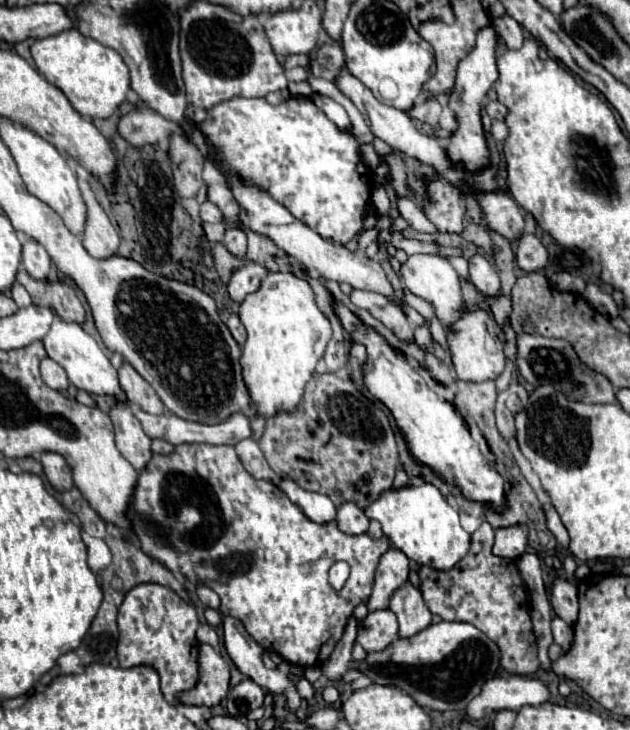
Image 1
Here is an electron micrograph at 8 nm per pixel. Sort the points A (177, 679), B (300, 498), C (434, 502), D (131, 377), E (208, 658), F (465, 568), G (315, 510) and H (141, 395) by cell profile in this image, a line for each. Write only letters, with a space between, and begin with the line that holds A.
A
B G
C
D H
E
F

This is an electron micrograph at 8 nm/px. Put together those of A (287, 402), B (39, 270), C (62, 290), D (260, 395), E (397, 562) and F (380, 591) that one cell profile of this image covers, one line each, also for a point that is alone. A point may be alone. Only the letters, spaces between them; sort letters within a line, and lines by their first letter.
A D
B
C
E F

